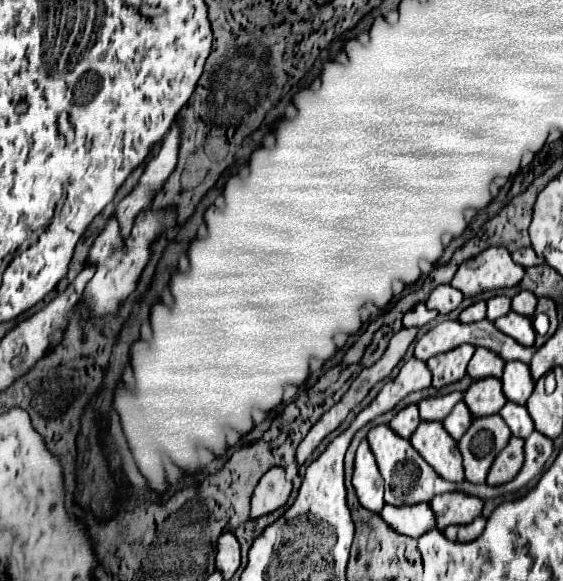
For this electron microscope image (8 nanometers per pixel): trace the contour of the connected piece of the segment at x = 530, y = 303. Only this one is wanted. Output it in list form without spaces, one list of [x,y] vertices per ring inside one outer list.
[[[521,290],[521,292],[511,300],[511,310],[513,310],[513,312],[519,312],[521,316],[533,316],[535,304],[537,304],[537,298],[535,298],[531,292]]]

